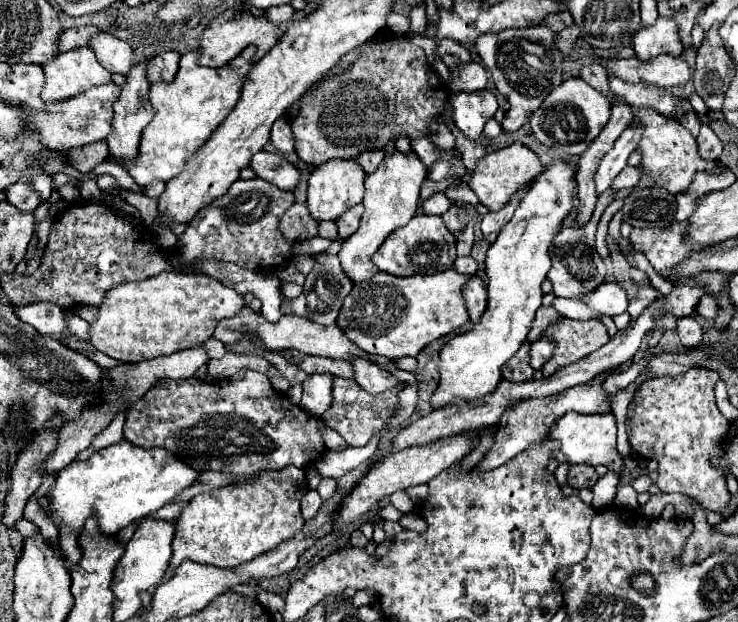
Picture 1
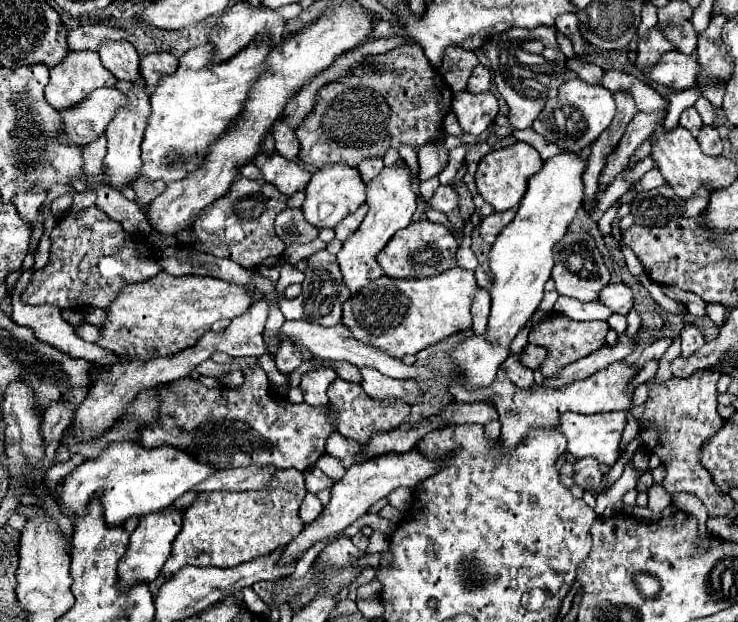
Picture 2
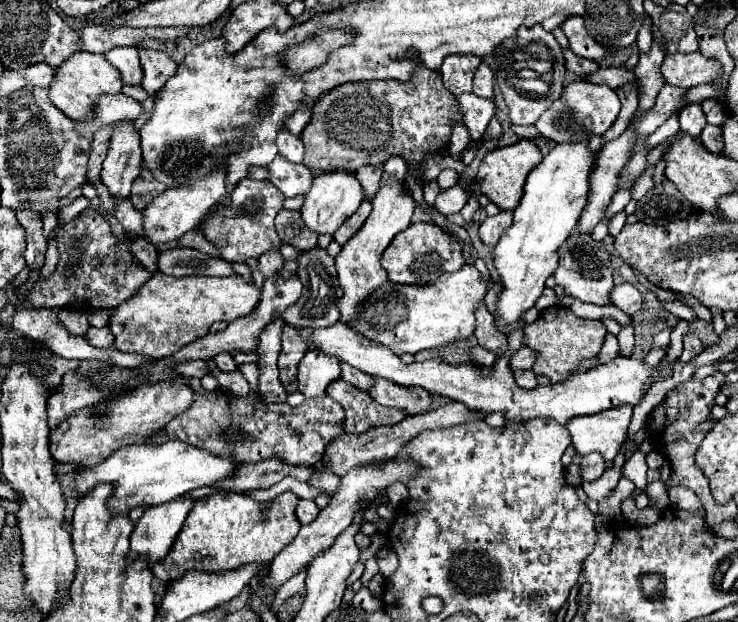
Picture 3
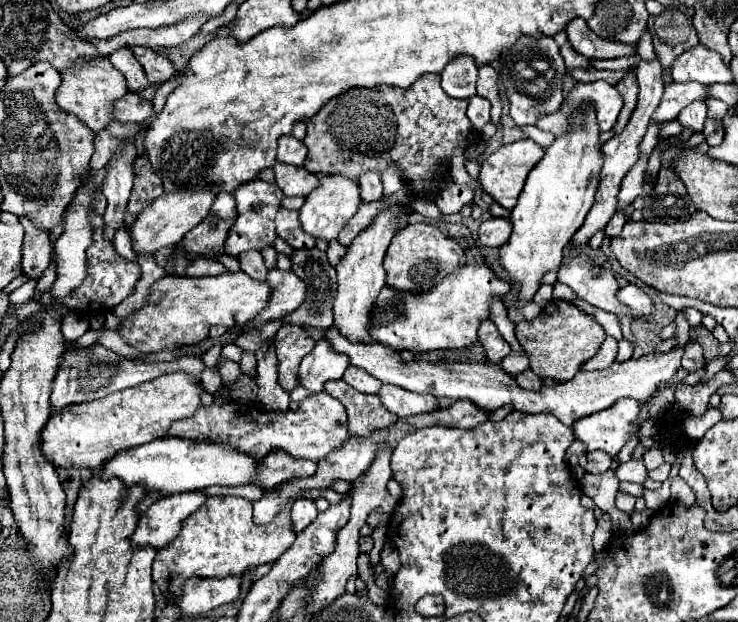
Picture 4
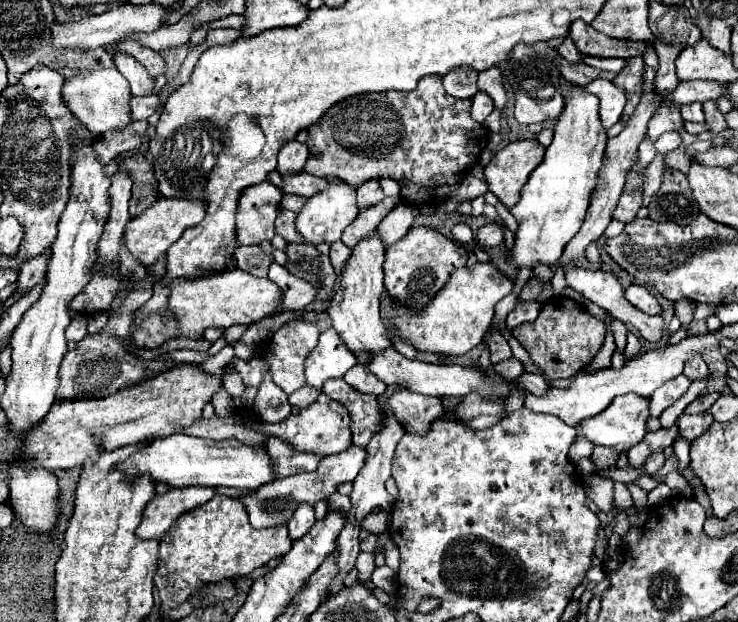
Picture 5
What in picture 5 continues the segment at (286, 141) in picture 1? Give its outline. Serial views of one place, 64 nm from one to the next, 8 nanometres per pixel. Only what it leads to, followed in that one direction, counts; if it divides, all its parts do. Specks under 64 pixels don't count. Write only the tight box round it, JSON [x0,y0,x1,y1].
[278,140,308,174]

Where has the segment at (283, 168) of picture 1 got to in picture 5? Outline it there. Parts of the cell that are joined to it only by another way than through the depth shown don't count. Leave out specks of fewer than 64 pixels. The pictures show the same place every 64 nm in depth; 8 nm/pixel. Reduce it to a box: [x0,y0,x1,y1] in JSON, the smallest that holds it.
[282,172,328,198]

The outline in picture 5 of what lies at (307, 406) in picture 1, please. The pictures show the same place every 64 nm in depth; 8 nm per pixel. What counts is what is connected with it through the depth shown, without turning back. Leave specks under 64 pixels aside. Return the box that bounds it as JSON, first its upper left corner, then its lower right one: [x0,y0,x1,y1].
[304,328,356,388]

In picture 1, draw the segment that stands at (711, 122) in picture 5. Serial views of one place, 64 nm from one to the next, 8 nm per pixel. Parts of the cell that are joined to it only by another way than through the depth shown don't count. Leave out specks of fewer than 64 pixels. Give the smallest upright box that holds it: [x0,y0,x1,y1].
[698,126,722,160]

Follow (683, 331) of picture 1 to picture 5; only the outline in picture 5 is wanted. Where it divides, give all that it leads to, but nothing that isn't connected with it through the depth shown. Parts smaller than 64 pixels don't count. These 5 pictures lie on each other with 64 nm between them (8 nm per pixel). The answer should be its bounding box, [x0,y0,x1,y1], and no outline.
[684,354,708,380]

